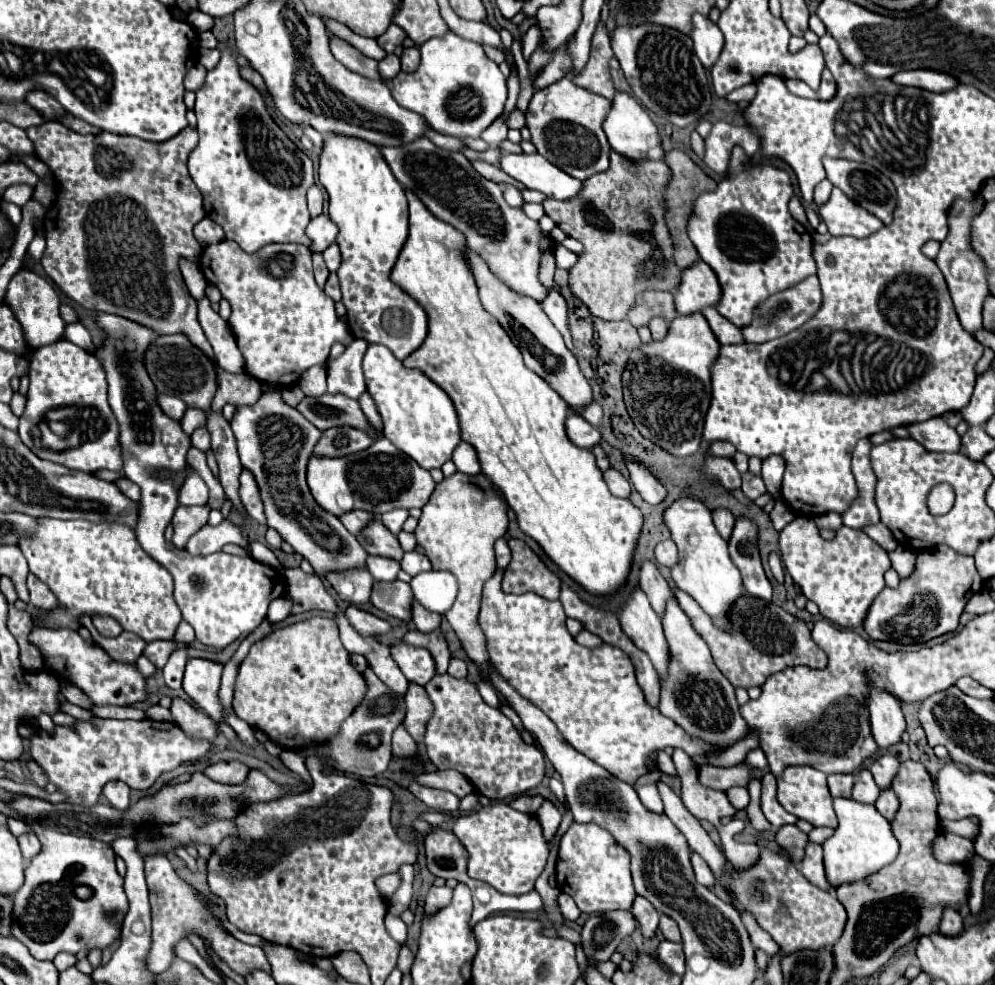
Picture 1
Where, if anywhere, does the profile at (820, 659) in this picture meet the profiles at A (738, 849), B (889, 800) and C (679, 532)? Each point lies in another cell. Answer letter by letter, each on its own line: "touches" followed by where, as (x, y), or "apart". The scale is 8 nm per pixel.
A: apart
B: apart
C: touches (707, 613)

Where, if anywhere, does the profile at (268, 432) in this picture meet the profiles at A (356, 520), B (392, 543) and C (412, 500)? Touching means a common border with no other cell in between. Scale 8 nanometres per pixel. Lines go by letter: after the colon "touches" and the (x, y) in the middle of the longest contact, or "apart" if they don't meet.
A: touches (345, 527)
B: touches (361, 545)
C: touches (311, 492)

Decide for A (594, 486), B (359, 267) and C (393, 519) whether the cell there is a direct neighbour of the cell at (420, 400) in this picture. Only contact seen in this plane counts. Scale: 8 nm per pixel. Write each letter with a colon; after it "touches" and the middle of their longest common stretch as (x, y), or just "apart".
A: touches (441, 389)
B: touches (388, 348)
C: apart

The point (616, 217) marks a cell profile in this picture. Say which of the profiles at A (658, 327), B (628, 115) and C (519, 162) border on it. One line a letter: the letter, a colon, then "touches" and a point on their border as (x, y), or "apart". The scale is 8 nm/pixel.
A: apart
B: touches (634, 159)
C: touches (567, 198)

